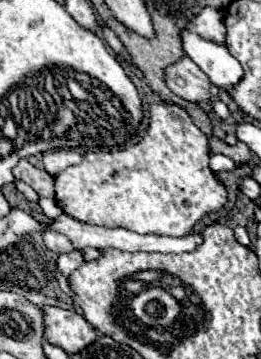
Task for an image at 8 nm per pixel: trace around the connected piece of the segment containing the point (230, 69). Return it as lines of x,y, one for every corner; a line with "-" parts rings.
190,28
182,30
182,44
184,44
184,52
198,64
198,68
218,88
230,90
242,80
244,70
240,62
228,52
226,46
214,44
210,40
202,40

